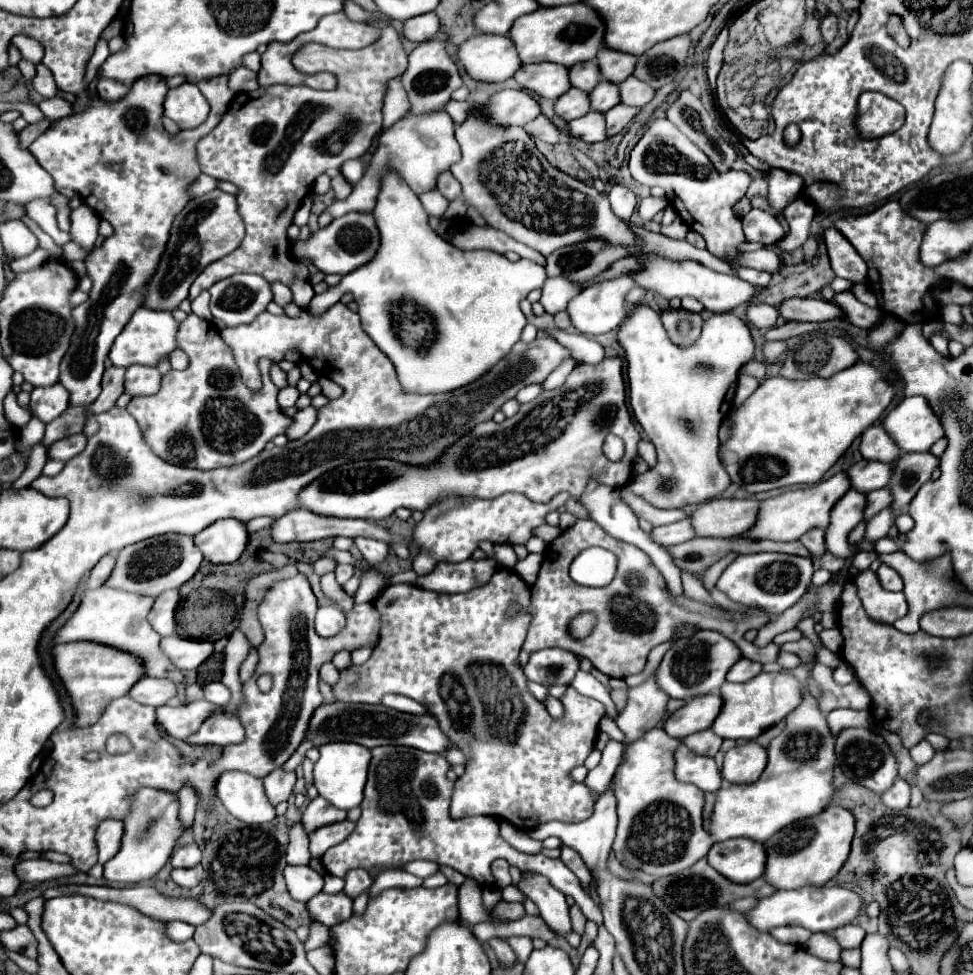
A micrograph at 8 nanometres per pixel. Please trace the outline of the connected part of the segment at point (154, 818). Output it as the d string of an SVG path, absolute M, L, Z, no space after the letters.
M150 787L140 789L134 795L132 809L124 819L124 839L122 849L104 863L104 879L114 883L140 883L152 879L172 855L176 839L182 835L184 827L178 821L178 799L172 793L156 791Z

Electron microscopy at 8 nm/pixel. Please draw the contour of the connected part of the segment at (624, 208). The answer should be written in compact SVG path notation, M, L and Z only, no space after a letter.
M614 185L608 193L608 199L610 199L610 207L614 211L616 217L628 221L636 209L636 197L630 189L626 189L624 185Z

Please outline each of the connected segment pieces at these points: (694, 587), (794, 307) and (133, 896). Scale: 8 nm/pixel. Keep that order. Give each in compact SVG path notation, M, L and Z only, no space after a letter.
M682 573L682 585L686 597L692 597L694 601L708 601L708 605L716 605L714 599L710 599L710 593L702 587L702 581L696 579L692 573Z
M790 297L778 305L780 317L788 321L828 321L842 317L842 311L832 303L820 297Z
M60 885L60 887L52 887L44 893L44 897L52 899L52 897L62 897L62 895L86 895L92 899L100 899L100 901L112 901L112 903L122 903L122 905L130 905L134 909L138 909L140 913L144 913L146 917L152 917L154 921L184 921L190 925L200 925L204 921L208 921L208 917L212 915L212 909L206 907L200 899L196 897L168 897L158 893L154 887L146 887L146 885L136 885L136 887L126 887L126 889L114 889L114 887L90 887L90 885Z

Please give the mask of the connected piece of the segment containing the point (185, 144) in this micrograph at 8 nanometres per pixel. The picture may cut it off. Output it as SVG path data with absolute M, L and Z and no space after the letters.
M228 75L224 77L210 77L208 81L200 81L200 87L204 87L204 97L210 103L210 115L208 119L198 125L194 131L182 131L178 135L170 135L162 127L162 103L168 93L168 85L164 77L142 77L132 85L130 93L122 97L116 103L104 103L98 97L90 99L90 105L84 113L74 117L58 119L58 123L42 133L32 145L30 153L38 159L38 163L52 175L56 181L56 189L70 187L76 193L80 193L82 201L92 207L102 219L110 221L114 233L104 239L100 247L88 253L84 259L86 263L86 275L92 279L90 297L86 303L72 309L72 317L76 323L72 343L60 363L60 383L70 393L70 405L88 409L92 401L100 395L100 379L104 373L104 359L114 343L114 339L120 335L124 325L130 321L132 313L140 307L144 285L154 275L156 265L160 261L160 255L166 247L168 233L172 227L174 217L182 211L182 207L188 203L186 187L200 175L200 167L196 163L196 141L204 135L208 135L220 121L220 117L226 113L234 93L228 87Z

